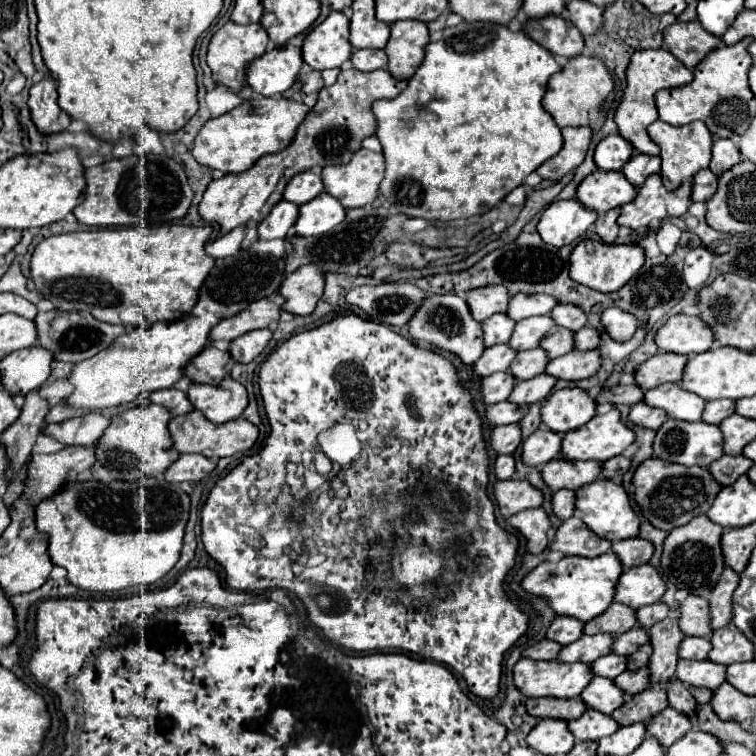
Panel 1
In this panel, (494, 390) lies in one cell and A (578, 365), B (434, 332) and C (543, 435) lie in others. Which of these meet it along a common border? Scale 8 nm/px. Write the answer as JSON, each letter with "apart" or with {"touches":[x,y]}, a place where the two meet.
{"A":"apart","B":"apart","C":"apart"}

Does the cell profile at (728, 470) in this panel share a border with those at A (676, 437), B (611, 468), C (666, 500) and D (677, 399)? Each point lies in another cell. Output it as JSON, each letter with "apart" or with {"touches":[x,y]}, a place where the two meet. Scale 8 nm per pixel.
{"A":{"touches":[715,460]},"B":"apart","C":{"touches":[714,477]},"D":"apart"}

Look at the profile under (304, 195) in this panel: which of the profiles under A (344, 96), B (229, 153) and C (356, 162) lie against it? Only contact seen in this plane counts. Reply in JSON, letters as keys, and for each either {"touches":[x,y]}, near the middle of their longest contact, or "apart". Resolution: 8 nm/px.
{"A":{"touches":[295,174]},"B":"apart","C":{"touches":[321,179]}}

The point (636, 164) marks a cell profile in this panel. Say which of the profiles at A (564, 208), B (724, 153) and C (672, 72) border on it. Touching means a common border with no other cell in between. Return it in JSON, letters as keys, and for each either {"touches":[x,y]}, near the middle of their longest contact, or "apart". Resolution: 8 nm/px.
{"A":"apart","B":"apart","C":{"touches":[646,153]}}

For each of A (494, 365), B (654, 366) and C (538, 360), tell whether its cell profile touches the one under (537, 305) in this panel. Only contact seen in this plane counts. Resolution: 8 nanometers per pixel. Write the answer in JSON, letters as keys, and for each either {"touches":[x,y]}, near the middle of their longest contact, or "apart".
{"A":"apart","B":"apart","C":"apart"}

